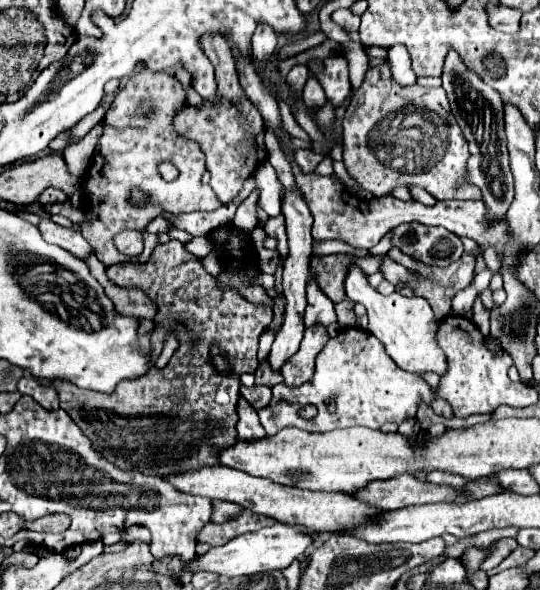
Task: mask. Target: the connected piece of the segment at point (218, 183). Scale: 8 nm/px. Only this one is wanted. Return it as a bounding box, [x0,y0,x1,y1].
[175,34,267,204]

